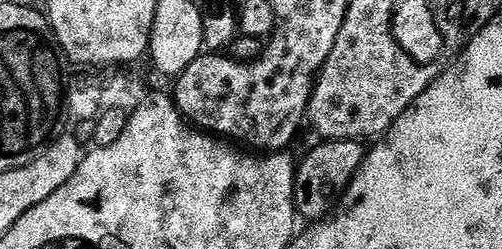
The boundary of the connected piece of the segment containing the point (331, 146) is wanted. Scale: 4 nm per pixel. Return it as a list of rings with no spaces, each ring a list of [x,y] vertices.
[[[333,139],[317,142],[317,147],[296,163],[296,180],[292,186],[292,201],[301,220],[319,221],[333,210],[339,196],[344,194],[356,176],[366,154],[363,142],[355,139]]]

